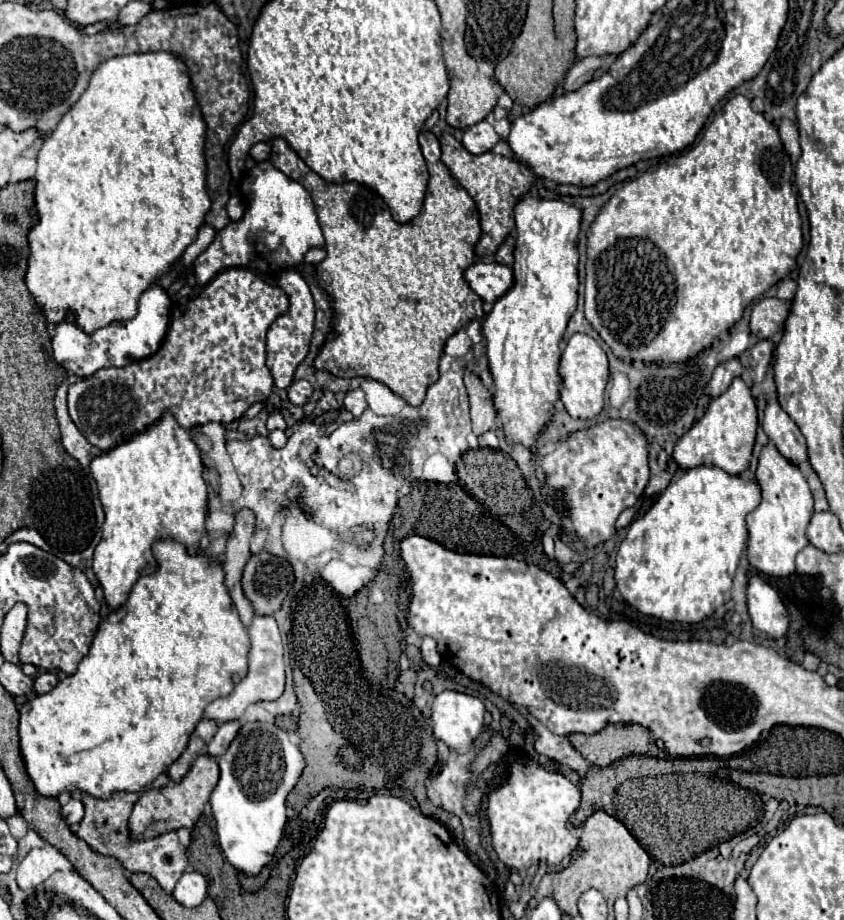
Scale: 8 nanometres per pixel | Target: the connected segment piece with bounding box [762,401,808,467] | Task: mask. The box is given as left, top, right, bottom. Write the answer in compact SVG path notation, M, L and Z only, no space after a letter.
M770 401L764 411L764 433L774 443L774 447L780 451L784 459L788 459L794 465L802 465L808 461L808 447L806 439L800 433L800 427L780 409L778 401Z

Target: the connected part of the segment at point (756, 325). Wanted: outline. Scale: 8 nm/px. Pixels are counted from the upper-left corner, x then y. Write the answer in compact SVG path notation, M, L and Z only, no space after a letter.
M760 299L750 313L750 333L758 339L770 339L780 331L790 311L790 301Z

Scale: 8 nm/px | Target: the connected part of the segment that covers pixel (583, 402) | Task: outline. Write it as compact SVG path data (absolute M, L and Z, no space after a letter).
M574 333L566 343L558 371L560 371L560 399L566 411L574 419L596 417L604 407L604 389L610 377L608 357L604 349L598 345L598 341L586 333Z

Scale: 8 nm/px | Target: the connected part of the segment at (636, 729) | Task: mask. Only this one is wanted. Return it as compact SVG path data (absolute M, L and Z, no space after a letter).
M606 725L602 731L592 735L572 733L568 735L568 741L590 765L596 767L606 767L634 753L664 757L648 729L642 725Z

